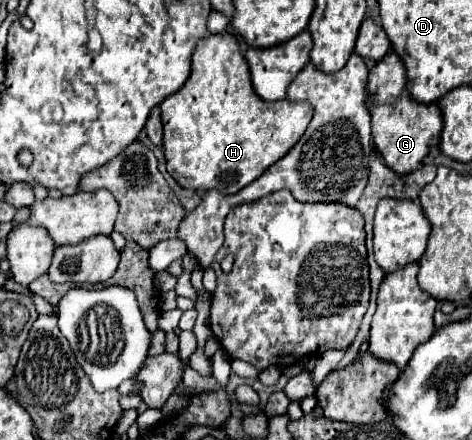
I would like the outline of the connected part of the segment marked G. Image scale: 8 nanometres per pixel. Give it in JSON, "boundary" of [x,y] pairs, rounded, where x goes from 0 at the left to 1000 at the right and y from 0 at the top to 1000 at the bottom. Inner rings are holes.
{"boundary":[[[826,116],[818,120],[797,152],[784,161],[780,180],[780,243],[788,257],[788,320],[797,339],[814,352],[818,375],[831,380],[831,389],[843,393],[869,393],[877,380],[894,370],[894,361],[907,352],[911,334],[932,325],[936,307],[936,257],[924,234],[886,234],[869,225],[864,207],[864,175],[860,152],[852,152],[852,134]]]}

